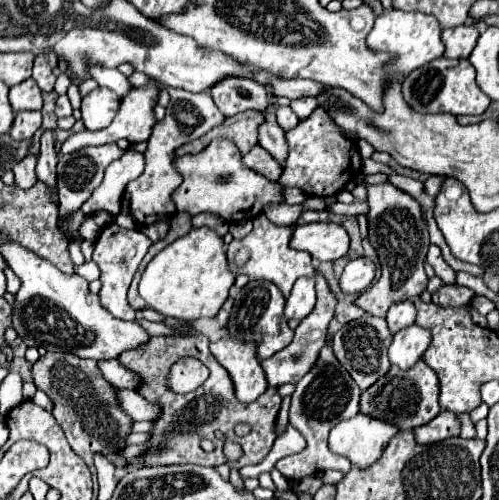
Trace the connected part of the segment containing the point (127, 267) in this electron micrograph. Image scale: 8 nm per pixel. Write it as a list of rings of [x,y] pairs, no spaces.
[[[111,222],[109,226],[105,226],[101,230],[99,238],[95,240],[93,262],[99,266],[99,270],[101,270],[99,280],[103,282],[103,288],[99,290],[101,306],[105,310],[109,310],[115,318],[121,318],[121,320],[133,320],[135,318],[135,310],[127,302],[127,290],[129,290],[129,284],[131,284],[145,252],[149,250],[149,246],[151,246],[151,240],[143,232],[125,230],[117,222]]]

